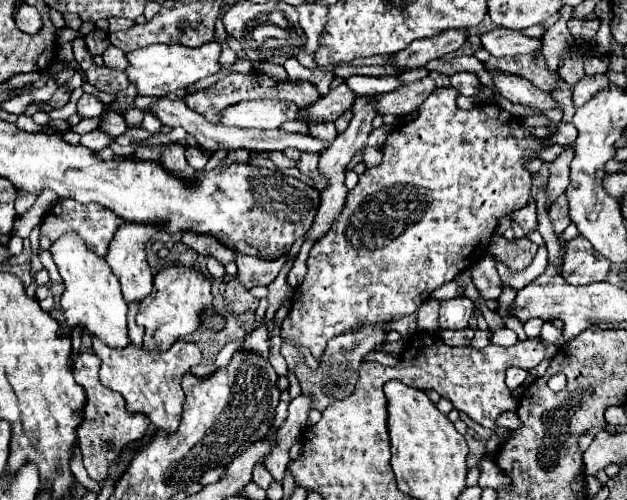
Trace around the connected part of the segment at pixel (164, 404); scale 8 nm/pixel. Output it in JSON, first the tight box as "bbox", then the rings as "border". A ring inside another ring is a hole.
{"bbox":[93,306,201,434],"border":[[[129,306],[129,336],[131,336],[131,346],[123,350],[113,350],[93,338],[93,352],[101,358],[101,370],[99,378],[101,384],[109,390],[119,392],[125,398],[125,408],[127,412],[139,412],[145,414],[151,424],[155,426],[157,432],[167,432],[173,434],[179,428],[181,422],[181,412],[183,412],[183,388],[181,380],[183,376],[197,364],[201,364],[201,350],[197,344],[191,342],[175,342],[165,354],[149,354],[141,346],[141,326],[135,324],[135,306]]]}

